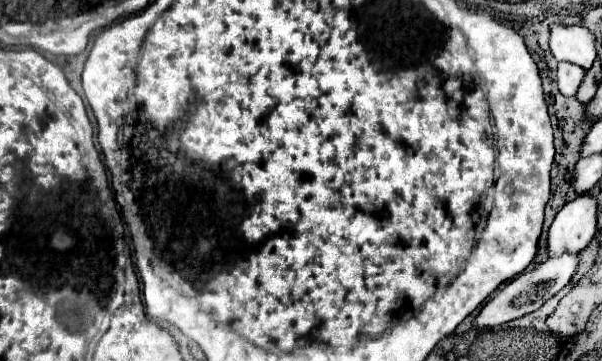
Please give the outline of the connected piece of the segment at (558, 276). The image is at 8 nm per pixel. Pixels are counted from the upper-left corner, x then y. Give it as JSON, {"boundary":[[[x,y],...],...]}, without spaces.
{"boundary":[[[563,253],[559,257],[551,257],[545,263],[537,265],[533,271],[523,271],[513,281],[501,285],[493,293],[493,297],[487,301],[487,305],[481,309],[479,317],[473,323],[477,327],[495,327],[495,325],[503,325],[511,319],[519,319],[527,313],[537,311],[547,299],[551,299],[555,293],[559,293],[571,281],[577,267],[579,267],[579,255],[577,253]]]}

